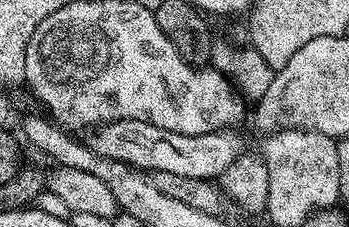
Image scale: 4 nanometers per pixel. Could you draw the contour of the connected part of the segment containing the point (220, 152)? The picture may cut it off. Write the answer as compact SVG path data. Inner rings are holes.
M119 117L101 126L93 131L90 140L94 155L124 162L147 173L169 171L185 177L213 180L227 170L244 149L237 130L231 128L190 136L154 127L144 120L122 120Z

